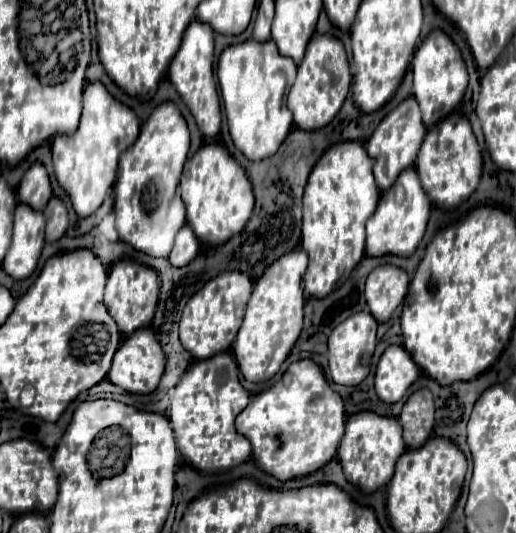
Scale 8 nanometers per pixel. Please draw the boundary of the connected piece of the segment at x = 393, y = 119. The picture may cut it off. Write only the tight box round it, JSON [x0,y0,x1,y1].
[366,96,426,192]

